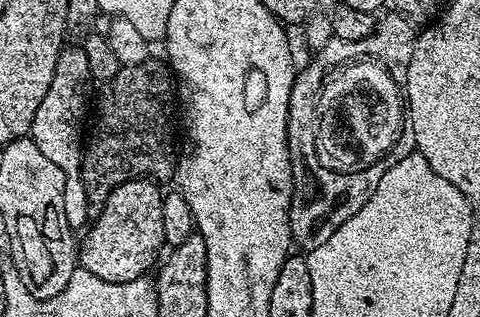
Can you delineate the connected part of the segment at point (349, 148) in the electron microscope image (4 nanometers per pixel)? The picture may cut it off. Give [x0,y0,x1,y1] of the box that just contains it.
[313,61,403,171]

